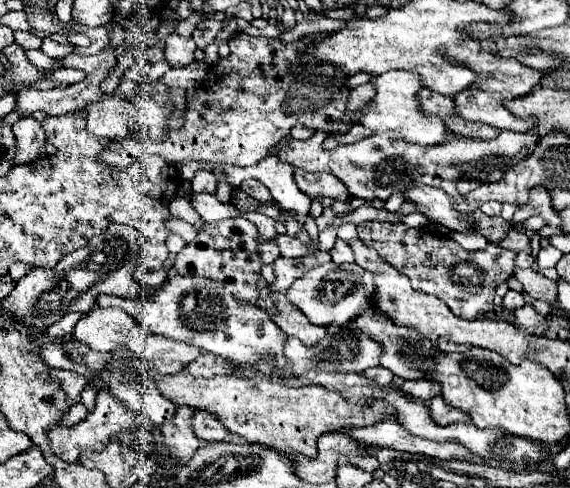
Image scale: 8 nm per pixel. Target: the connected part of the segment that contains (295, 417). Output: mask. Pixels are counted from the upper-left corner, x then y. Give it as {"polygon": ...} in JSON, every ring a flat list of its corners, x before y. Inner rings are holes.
{"polygon":[[138,369,139,374,145,378,147,373,151,373,157,381,159,391,171,399,175,405,189,405,193,409,203,409,209,411,213,415,217,415,223,425,227,425,227,429,231,433,241,435,245,441,249,443,261,443,267,447,275,447,281,453,301,453,305,457,317,457,317,439,323,433,331,433,331,431,341,431,347,427,367,427,367,425,377,425,381,421,393,419,395,417,395,409,387,403,387,401,371,401,369,405,359,405,359,403,349,403,339,391,327,389,323,385,305,385,299,389,293,387,285,387,275,379,239,379,239,377,193,377,187,373,177,373,177,375,161,375,155,369,149,369,144,372]]}

